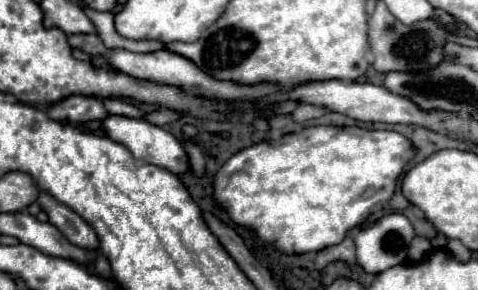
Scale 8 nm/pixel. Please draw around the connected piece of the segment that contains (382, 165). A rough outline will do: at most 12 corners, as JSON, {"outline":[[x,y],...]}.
{"outline":[[306,127],[238,151],[214,195],[284,253],[340,243],[416,155]]}

